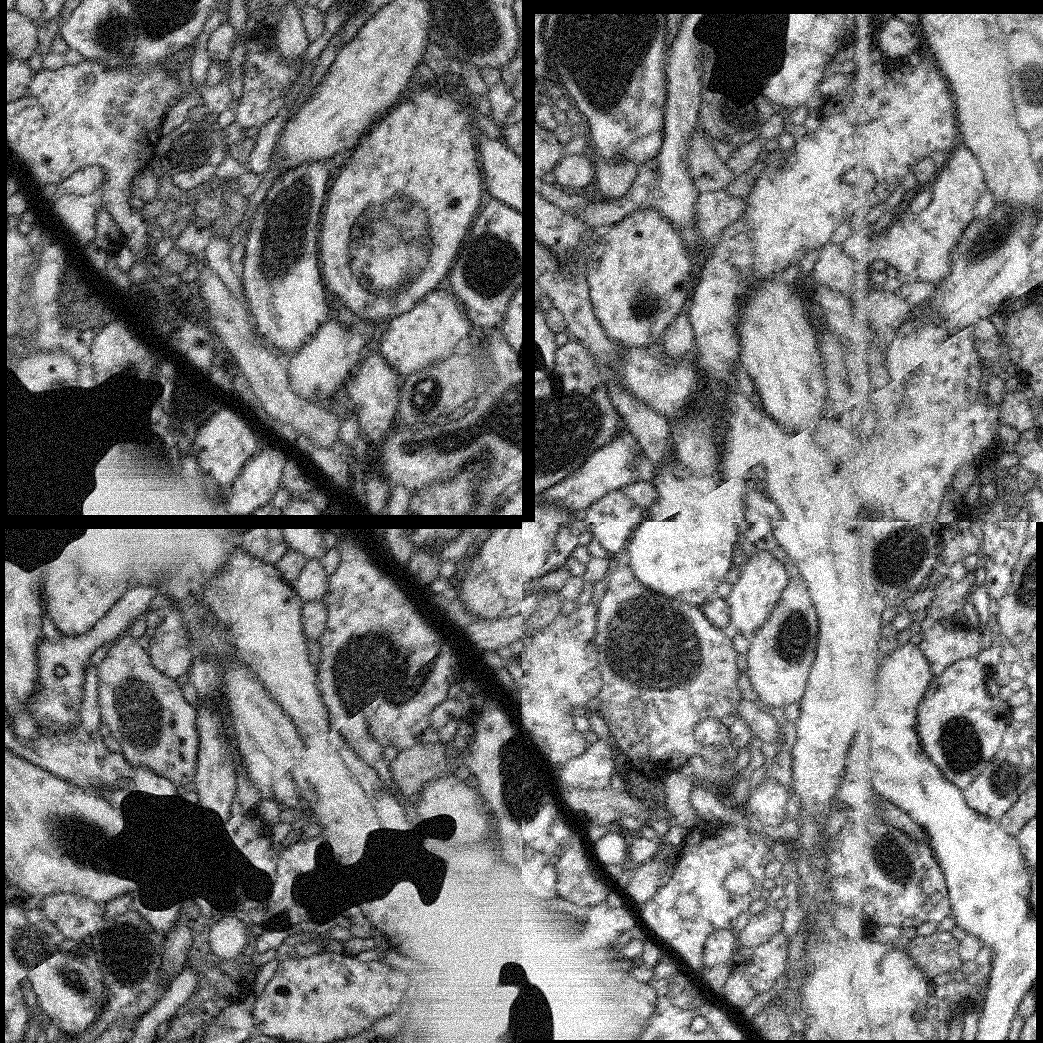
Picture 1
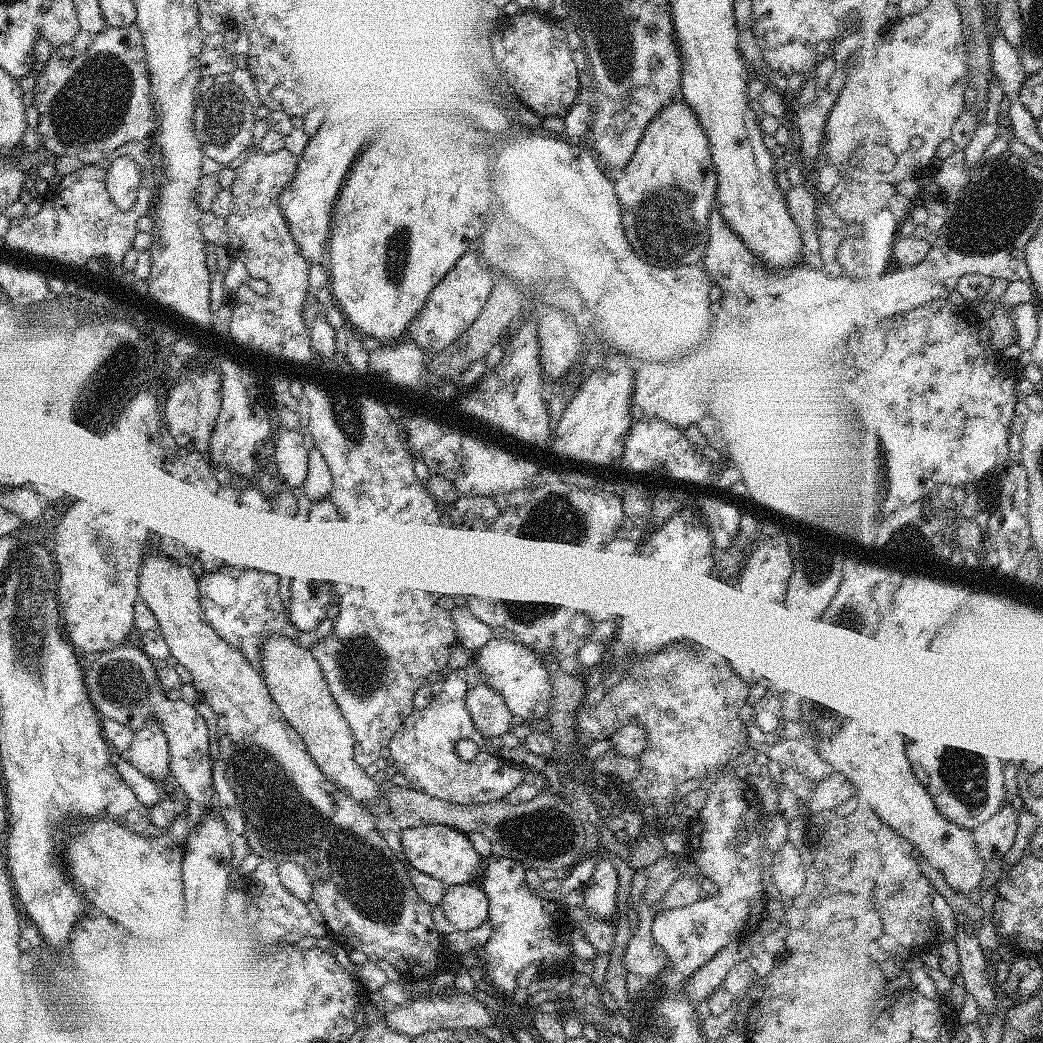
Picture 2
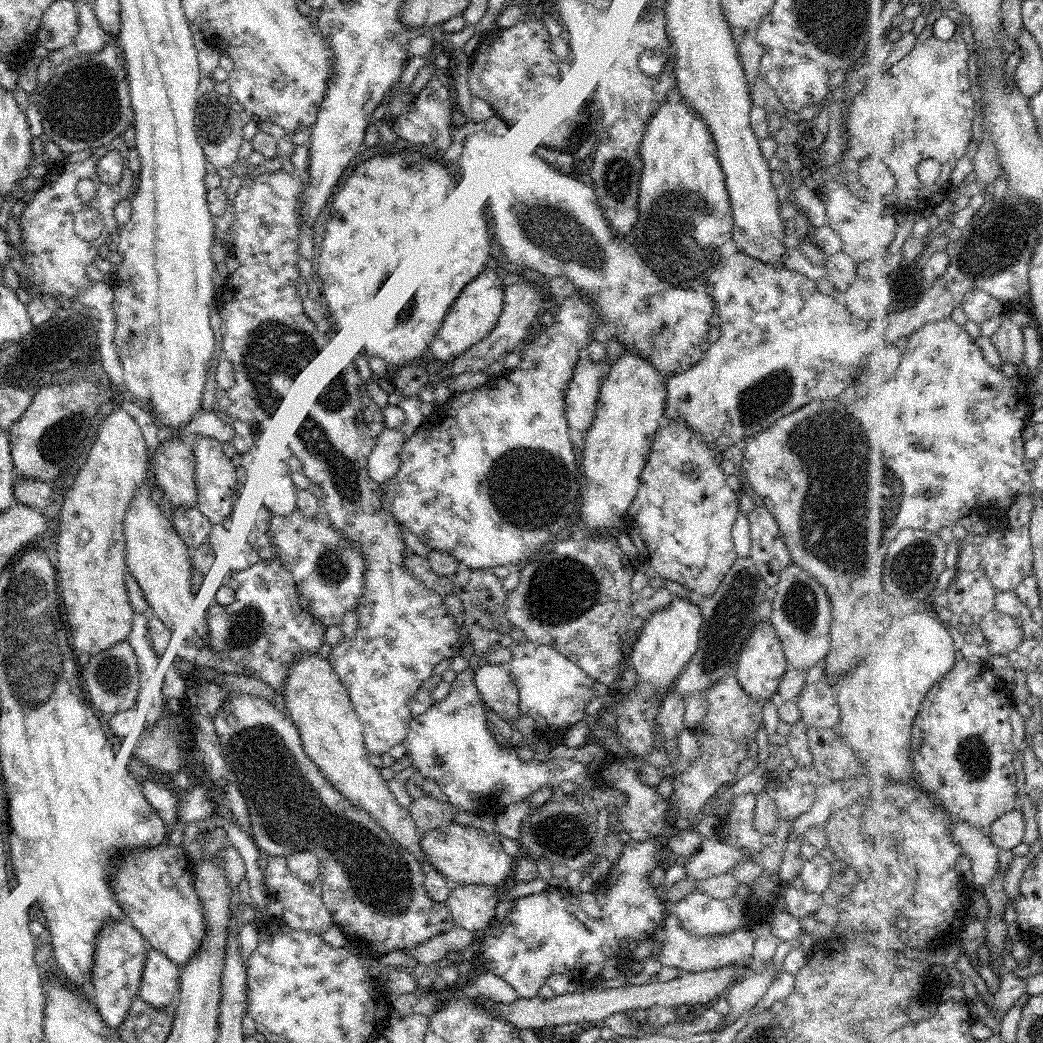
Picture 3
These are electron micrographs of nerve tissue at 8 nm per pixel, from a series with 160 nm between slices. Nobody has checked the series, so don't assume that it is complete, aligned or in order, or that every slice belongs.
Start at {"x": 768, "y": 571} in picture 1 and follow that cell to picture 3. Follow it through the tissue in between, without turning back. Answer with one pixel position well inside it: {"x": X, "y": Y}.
{"x": 760, "y": 666}

